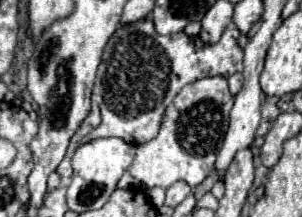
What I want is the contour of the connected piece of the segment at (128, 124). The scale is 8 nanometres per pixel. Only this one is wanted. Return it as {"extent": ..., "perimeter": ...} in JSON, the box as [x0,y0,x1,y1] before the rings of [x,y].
{"extent":[56,17,244,179],"perimeter":[[[150,17],[130,25],[120,25],[110,37],[96,73],[92,111],[84,119],[78,133],[70,139],[68,153],[56,171],[64,179],[70,177],[70,161],[74,151],[90,139],[120,137],[130,145],[140,145],[154,139],[158,135],[164,109],[172,103],[172,99],[184,85],[212,75],[230,77],[232,73],[242,71],[244,53],[236,45],[238,37],[240,31],[228,27],[218,43],[208,45],[200,37],[190,37],[184,31],[166,37],[158,35]]]}

